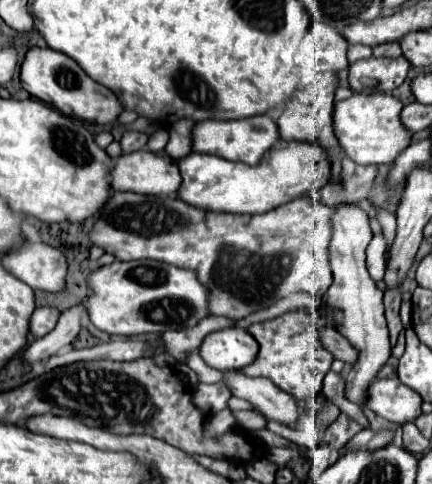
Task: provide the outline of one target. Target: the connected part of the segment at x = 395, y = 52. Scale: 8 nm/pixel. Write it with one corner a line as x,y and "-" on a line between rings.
384,43
384,45
376,45
372,49
374,57
400,57
402,51
400,51
400,45
398,43

